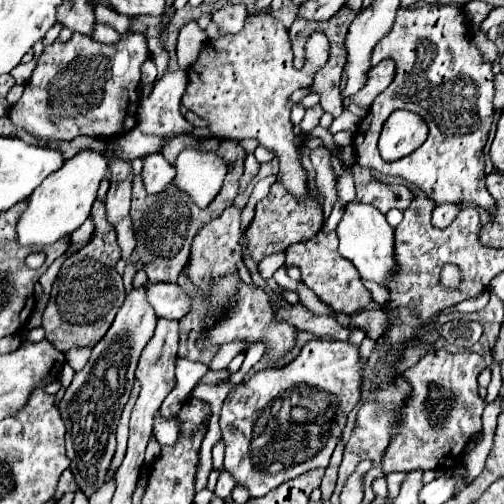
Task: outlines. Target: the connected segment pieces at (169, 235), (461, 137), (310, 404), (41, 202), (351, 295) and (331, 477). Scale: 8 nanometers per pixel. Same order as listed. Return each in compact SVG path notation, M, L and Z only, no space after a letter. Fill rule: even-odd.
M179 136L169 140L169 144L165 144L165 148L161 148L161 154L173 162L179 152L183 152L185 148L203 148L203 150L213 150L217 152L217 156L221 156L227 166L229 172L225 176L225 182L221 186L219 196L215 196L213 204L209 204L209 208L197 208L197 204L193 204L193 200L189 200L189 196L185 196L185 192L181 192L177 188L177 184L173 182L165 192L159 192L157 196L149 196L149 192L145 192L143 180L139 176L133 178L133 200L131 200L131 220L133 220L133 230L135 230L135 238L137 238L137 246L135 246L135 254L137 256L151 256L151 258L143 258L143 270L147 272L149 280L159 280L159 282L177 282L181 270L185 268L187 260L189 260L189 248L191 248L191 240L193 236L211 220L215 220L217 216L221 216L221 212L233 204L235 194L239 192L239 178L243 176L243 160L245 160L245 150L241 148L239 142L235 140L221 140L221 138L207 138L207 140L195 140L191 136Z
M455 6L399 8L393 20L393 28L389 30L389 36L385 36L385 40L381 40L381 44L373 48L371 60L379 62L383 56L395 62L397 72L395 72L395 80L375 98L367 116L357 126L357 132L353 138L357 164L361 164L363 168L377 170L381 174L399 176L415 184L417 188L421 188L437 204L473 202L479 208L483 208L489 216L495 216L497 204L485 188L485 158L483 158L483 146L487 142L487 134L493 124L493 94L495 94L493 72L491 72L491 64L485 64L481 60L481 52L471 42L471 26L465 18L465 10L459 6L457 8ZM397 108L419 114L429 126L429 136L409 156L395 160L395 162L383 162L378 150L381 126L387 120L387 116Z
M309 340L297 358L281 368L263 368L253 374L247 384L241 382L233 388L221 408L221 434L225 438L225 470L233 474L237 484L249 488L253 498L265 496L269 490L277 488L285 480L301 476L315 468L327 468L329 458L335 446L341 440L347 414L361 402L361 386L363 386L363 372L367 362L361 362L359 346L351 344L349 340ZM275 402L281 404L277 412L281 420L275 420Z
M87 148L75 154L73 158L65 160L65 164L57 172L53 172L53 176L47 176L37 186L37 192L33 192L33 196L29 198L29 206L25 208L17 224L19 244L21 246L29 246L29 244L47 246L71 234L73 230L77 230L89 218L91 206L97 198L99 184L105 176L107 176L107 160L97 150Z
M319 232L307 242L289 246L285 250L285 266L297 266L301 270L303 282L319 296L321 302L329 304L337 312L353 316L353 314L365 310L367 304L371 302L371 292L363 286L363 280L361 280L357 268L339 254L335 232L331 232L331 234Z
M327 468L325 478L321 482L321 492L323 492L321 494L321 502L327 502L331 498L335 486L337 486L337 468Z

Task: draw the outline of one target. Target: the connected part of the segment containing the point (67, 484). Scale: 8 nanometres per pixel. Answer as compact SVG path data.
M67 468L63 474L61 474L61 480L59 480L59 486L57 486L57 492L55 492L55 498L59 500L63 494L67 492L75 492L77 486L75 486L75 480L73 480L73 474L71 470Z

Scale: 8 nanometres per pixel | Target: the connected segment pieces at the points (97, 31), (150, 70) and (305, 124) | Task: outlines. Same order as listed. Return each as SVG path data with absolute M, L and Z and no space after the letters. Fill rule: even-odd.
M97 22L95 28L93 28L93 38L99 40L99 42L103 42L103 44L113 44L113 42L119 40L119 36L121 34L115 28L111 28L107 24L101 24L101 22Z
M151 58L143 64L141 70L143 70L143 78L141 78L141 82L143 82L143 84L153 84L155 78L157 78L157 68L155 68L155 64L153 64Z
M317 104L317 106L307 108L307 110L305 110L305 118L303 118L303 120L301 120L301 124L299 124L301 132L309 132L309 130L313 130L313 128L319 124L321 114L323 114L323 108L321 108L319 104Z

